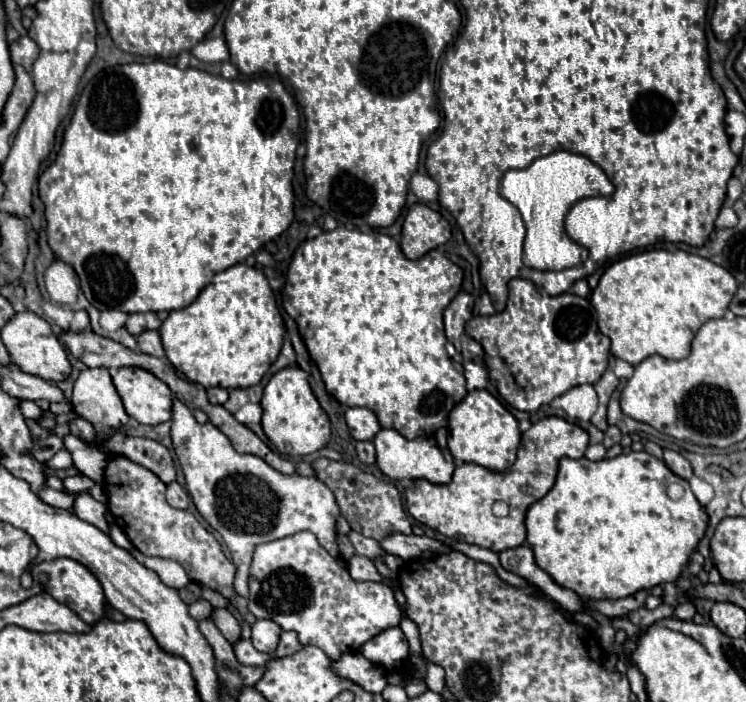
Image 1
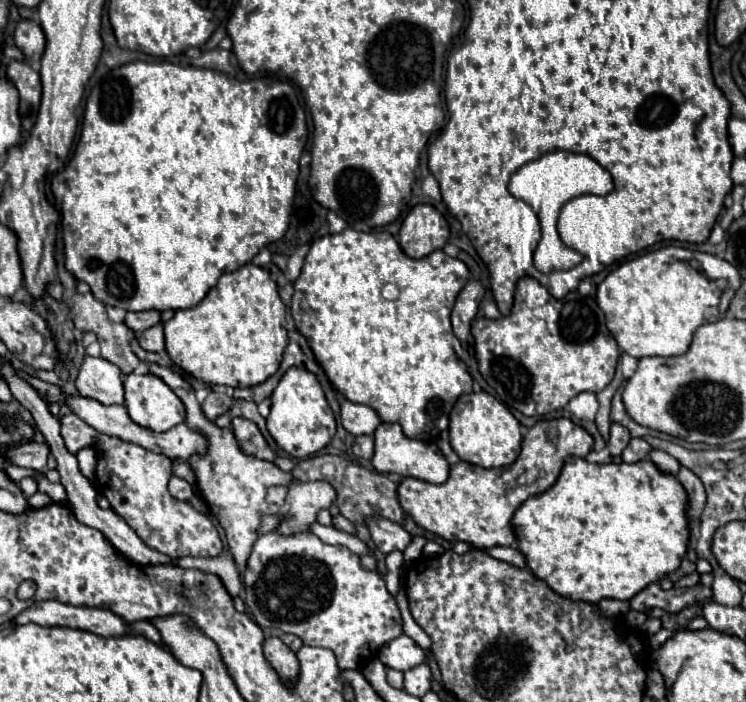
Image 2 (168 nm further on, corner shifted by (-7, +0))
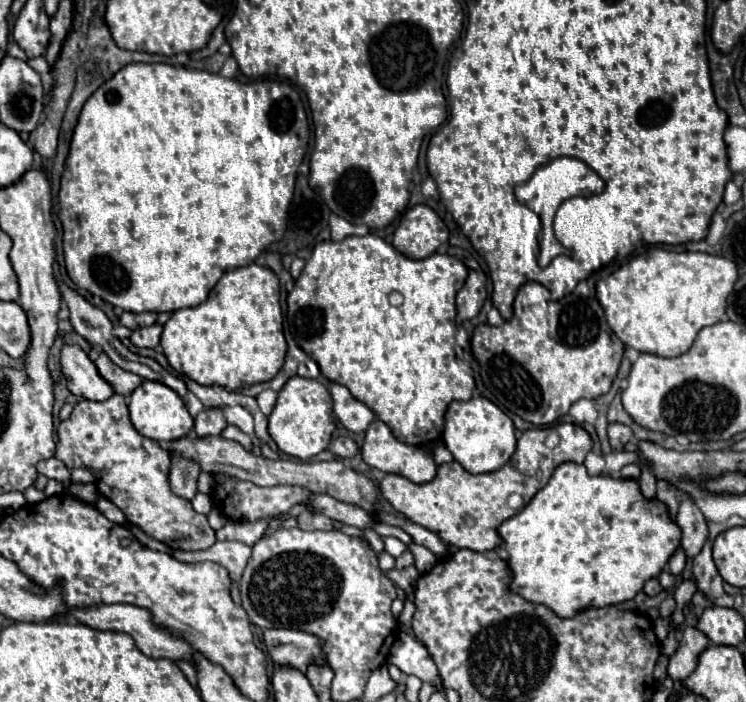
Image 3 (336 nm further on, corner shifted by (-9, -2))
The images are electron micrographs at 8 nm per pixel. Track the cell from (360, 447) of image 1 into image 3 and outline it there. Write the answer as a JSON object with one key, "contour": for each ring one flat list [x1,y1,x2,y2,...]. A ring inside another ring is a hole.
{"contour":[[337,436,337,438,333,438,331,440,331,444,329,444,329,450,335,454,335,456,339,456,339,458,353,458,357,452,359,452,359,448,357,448,357,444,349,438,349,436]]}

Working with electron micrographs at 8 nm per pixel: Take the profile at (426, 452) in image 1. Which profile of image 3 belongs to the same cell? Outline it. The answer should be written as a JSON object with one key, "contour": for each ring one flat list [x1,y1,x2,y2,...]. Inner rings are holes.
{"contour":[[373,420,373,424,369,424,369,428,365,430,365,440,361,444,361,456,371,468,391,472,391,474,399,474,399,476,403,474,405,478,409,478,415,484,431,482,435,478,435,474,437,474,437,464,433,460,431,450,427,450,423,446,409,446,409,444,399,442,393,436,391,428,381,420]]}

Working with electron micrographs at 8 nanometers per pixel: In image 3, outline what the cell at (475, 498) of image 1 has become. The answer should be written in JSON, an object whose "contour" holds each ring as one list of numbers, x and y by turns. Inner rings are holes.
{"contour":[[557,424,559,428,559,446,547,448,545,438,549,436,549,428,531,428,525,430,517,440,513,458,499,470,487,474,469,474,457,462,447,462,437,468,437,476,431,482,415,484,399,474,387,474,379,482,379,490,383,498,411,522,435,532,445,544,455,548,469,548,475,552,495,550,501,544,497,528,503,520,515,514,513,508,507,506,509,494,521,494,525,504,547,484,553,470,561,462,583,463,585,454,591,450,591,436,577,424]]}

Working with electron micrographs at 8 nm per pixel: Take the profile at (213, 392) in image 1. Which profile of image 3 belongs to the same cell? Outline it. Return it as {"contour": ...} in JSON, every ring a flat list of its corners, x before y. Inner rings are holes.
{"contour":[[209,408,205,412,201,412,195,418,195,434,197,438,207,438,207,436,217,436,223,432,223,428,227,426,227,420,223,416,223,412,219,408]]}

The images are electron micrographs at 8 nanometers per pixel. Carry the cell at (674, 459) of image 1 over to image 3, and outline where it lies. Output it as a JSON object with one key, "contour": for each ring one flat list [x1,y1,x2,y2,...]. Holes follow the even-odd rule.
{"contour":[[683,500,677,514,677,526,681,528,681,548,689,558,695,558,707,540,707,520,701,510,691,502]]}

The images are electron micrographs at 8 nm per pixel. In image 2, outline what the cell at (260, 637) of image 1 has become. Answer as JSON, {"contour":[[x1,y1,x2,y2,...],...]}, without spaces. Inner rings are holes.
{"contour":[[269,636,263,644,263,652,269,664,279,672,279,676,285,682,293,682,297,678,297,672,299,672,297,656,279,636]]}

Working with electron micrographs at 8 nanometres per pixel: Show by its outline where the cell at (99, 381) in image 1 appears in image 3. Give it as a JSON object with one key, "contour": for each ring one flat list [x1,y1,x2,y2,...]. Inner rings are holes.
{"contour":[[65,344,61,348,61,370,67,380,67,388,75,396,101,402,113,394,111,386,99,376,95,364,77,344]]}

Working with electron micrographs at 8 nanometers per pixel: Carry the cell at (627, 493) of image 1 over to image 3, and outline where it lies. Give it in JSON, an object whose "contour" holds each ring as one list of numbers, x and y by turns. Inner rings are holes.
{"contour":[[563,462,555,468,547,486,515,516,497,528,503,548,509,552,507,568,513,574,509,588,529,602,551,608,561,618,573,618,585,608,603,608,635,598,649,578,659,576,667,560,679,548,679,528,667,516,659,500,645,500,637,480,589,476,583,464]]}

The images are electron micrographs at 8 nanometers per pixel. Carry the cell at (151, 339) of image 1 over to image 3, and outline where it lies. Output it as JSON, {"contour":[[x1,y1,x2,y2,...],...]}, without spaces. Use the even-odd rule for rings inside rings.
{"contour":[[161,324,143,326,143,328,131,330,129,340,131,340,137,348,155,348,155,346,159,346,161,332,163,332,163,326,161,326]]}

